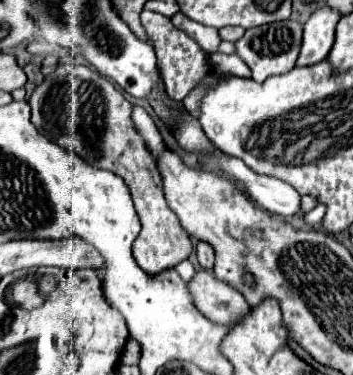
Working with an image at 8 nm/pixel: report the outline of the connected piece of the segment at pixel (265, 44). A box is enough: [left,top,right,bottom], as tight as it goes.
[236,20,302,80]

